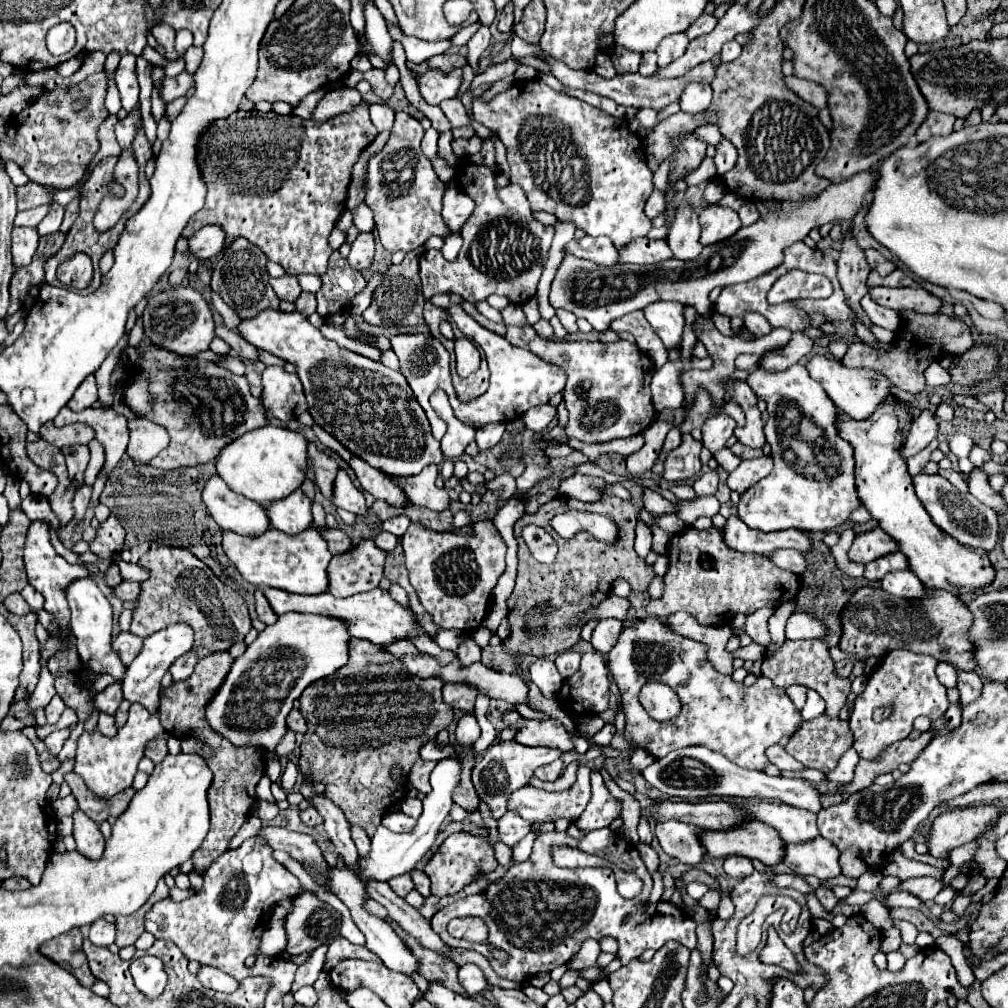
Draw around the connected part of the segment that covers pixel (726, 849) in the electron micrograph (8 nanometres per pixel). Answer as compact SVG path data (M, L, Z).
M759 820L745 822L725 832L703 832L701 844L711 856L741 854L747 858L757 858L767 866L779 864L785 850L781 836Z

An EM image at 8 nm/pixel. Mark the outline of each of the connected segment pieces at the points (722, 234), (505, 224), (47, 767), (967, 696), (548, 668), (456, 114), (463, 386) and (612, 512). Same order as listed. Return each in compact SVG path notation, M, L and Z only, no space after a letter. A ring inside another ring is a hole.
M705 206L699 214L701 244L709 246L733 236L741 228L741 220L735 210L725 206Z
M493 136L481 138L481 150L477 154L459 158L455 166L457 172L455 182L461 186L461 190L467 196L475 200L473 216L469 216L465 228L461 228L461 236L463 236L461 252L453 262L445 260L439 250L427 250L419 258L422 292L425 294L423 317L431 335L439 340L443 340L439 331L441 320L451 323L452 329L459 334L455 338L462 338L465 335L457 328L446 309L435 307L431 303L433 294L459 294L461 298L473 304L485 300L489 294L501 294L507 296L513 304L523 304L535 296L537 282L543 264L547 260L547 252L555 232L553 226L543 226L537 220L529 220L531 208L523 190L519 186L497 188L493 184L493 168L499 168L495 160Z
M25 728L25 730L21 730L23 734L29 734L33 740L33 744L35 744L35 748L37 748L37 752L39 752L39 762L41 762L41 768L47 772L47 774L51 774L51 772L55 772L59 766L61 766L61 762L59 762L59 758L57 756L53 756L49 750L47 750L47 746L37 738L37 734L35 734L35 728Z
M957 670L957 688L959 688L959 704L967 706L973 700L977 700L977 696L981 696L981 688L983 688L983 680L975 674L975 672L965 672L965 670Z
M539 658L535 664L531 664L529 674L533 684L543 692L545 698L555 698L561 690L563 676L557 672L553 658Z
M459 98L443 100L439 106L441 106L443 114L447 116L447 120L451 122L451 126L453 126L453 128L461 128L461 126L469 126L469 124L471 124L469 112L467 112L467 108L461 104L461 100L459 100Z
M479 351L481 353L480 366L475 374L471 374L471 376L467 376L467 378L457 376L457 372L455 371L455 358L453 358L453 362L451 362L451 356L453 356L453 354L449 352L453 388L455 388L457 398L461 398L463 402L469 402L469 400L473 400L473 398L479 398L479 396L489 388L489 370L487 370L487 361L483 351Z
M609 494L603 496L603 500L599 500L595 504L577 502L577 506L583 506L583 510L589 510L589 512L609 516L617 524L619 540L613 544L601 544L587 532L579 532L573 540L563 540L557 536L557 544L559 544L557 560L549 566L539 564L529 554L529 548L521 538L523 526L537 524L537 526L545 528L549 534L553 534L549 520L557 512L567 510L569 506L573 506L573 502L565 496L561 496L561 498L555 498L555 500L547 502L545 506L541 506L537 510L537 514L533 514L533 516L525 514L523 518L519 518L515 522L515 538L519 542L519 568L517 568L515 590L507 600L507 606L509 606L507 620L511 624L511 634L509 634L509 638L503 640L503 648L509 656L525 656L525 654L551 656L551 654L569 650L573 644L579 642L581 626L569 628L567 620L573 616L579 616L587 608L597 606L601 600L605 600L615 578L621 576L630 583L633 590L643 592L643 590L647 590L649 582L655 576L653 568L645 566L645 560L641 560L634 549L637 518L635 518L633 504L629 500L621 500L621 498L609 496Z

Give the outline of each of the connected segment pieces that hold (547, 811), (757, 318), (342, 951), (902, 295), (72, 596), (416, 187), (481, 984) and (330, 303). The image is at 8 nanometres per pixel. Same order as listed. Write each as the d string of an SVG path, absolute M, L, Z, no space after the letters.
M581 764L577 782L565 792L545 792L533 786L523 786L509 794L509 810L517 812L527 822L545 822L545 820L571 820L575 822L585 810L591 796L589 782L591 768Z
M747 312L744 316L744 326L755 335L756 338L760 338L769 334L772 328L767 319L757 312Z
M337 938L333 940L333 944L329 946L327 954L325 954L325 964L323 970L331 970L339 960L343 958L363 958L363 960L379 960L375 954L371 954L365 946L355 946L345 938Z
M877 286L871 288L871 298L891 310L913 310L921 314L937 314L941 308L941 300L933 294L929 294L921 286L909 286L909 288L885 288Z
M75 580L67 588L67 600L71 608L71 628L77 638L77 652L81 662L85 662L95 674L111 674L115 682L123 680L125 664L117 658L117 652L111 648L113 634L113 608L103 592L93 580Z
M397 112L389 142L369 162L365 202L373 210L379 240L389 252L413 252L423 246L429 236L447 236L451 232L441 220L445 184L437 178L429 158L421 152L423 134L423 126L413 116Z
M465 964L459 968L459 984L467 990L467 994L475 996L487 988L487 978L479 966Z
M335 250L329 260L327 272L321 276L323 286L317 292L317 312L327 318L339 310L345 310L355 294L359 294L367 282L359 270L349 268L349 262Z

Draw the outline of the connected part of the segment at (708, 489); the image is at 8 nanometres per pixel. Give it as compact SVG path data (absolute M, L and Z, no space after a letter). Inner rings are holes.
M709 470L707 474L699 476L693 482L693 488L697 492L697 496L713 496L717 492L717 482L719 482L719 472L717 470Z

